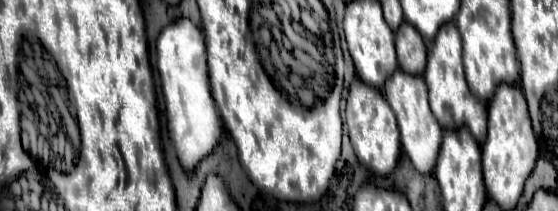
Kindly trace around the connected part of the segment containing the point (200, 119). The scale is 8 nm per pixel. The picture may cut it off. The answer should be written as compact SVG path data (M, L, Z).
M180 17L162 29L158 37L158 71L166 97L170 139L176 147L180 163L186 169L194 169L208 153L214 151L222 139L224 127L210 93L204 35L190 19Z

